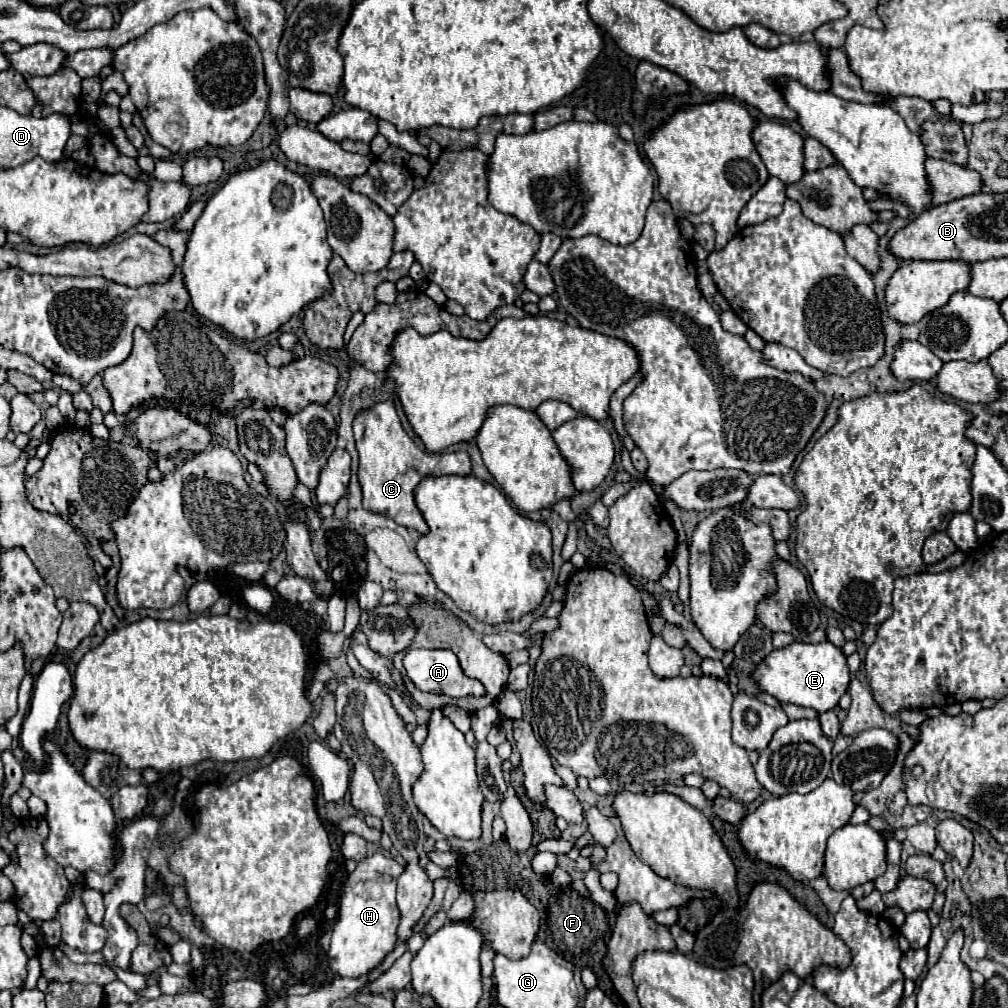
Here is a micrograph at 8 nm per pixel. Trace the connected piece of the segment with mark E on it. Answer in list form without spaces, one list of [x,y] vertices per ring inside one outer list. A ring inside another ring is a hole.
[[[789,643],[781,649],[773,649],[755,669],[753,679],[757,689],[777,697],[781,703],[793,703],[799,707],[813,707],[819,713],[833,709],[839,697],[849,687],[847,659],[839,647],[833,643]]]

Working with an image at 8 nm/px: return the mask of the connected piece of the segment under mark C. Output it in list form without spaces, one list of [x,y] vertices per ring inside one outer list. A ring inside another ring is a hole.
[[[393,401],[377,403],[357,415],[353,423],[357,451],[359,451],[359,483],[363,489],[363,507],[371,513],[385,515],[397,525],[403,525],[421,535],[427,533],[427,523],[415,505],[415,487],[425,477],[441,475],[469,475],[471,461],[467,451],[457,453],[427,453],[419,449],[403,431]]]

